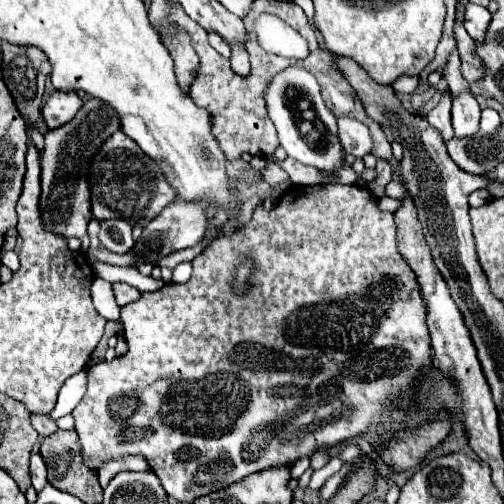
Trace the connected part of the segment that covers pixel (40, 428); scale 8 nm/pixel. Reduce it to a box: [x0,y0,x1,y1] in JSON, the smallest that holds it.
[32,416,56,436]

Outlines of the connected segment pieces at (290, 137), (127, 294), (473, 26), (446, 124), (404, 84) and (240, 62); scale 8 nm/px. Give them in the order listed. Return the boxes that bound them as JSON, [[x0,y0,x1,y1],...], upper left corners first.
[[266,68,344,172],[112,282,142,306],[464,2,492,42],[426,92,452,140],[392,76,420,94],[229,44,251,76]]

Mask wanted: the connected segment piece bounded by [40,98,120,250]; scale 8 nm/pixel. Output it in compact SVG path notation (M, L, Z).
M88 98L78 114L64 126L56 130L48 130L44 134L44 156L42 156L42 194L40 194L40 214L46 230L60 234L64 238L76 236L88 248L86 226L90 222L90 190L88 190L88 162L98 146L120 128L120 120L116 112L96 100Z

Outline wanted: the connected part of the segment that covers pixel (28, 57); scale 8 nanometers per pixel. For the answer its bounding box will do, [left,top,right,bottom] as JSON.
[2,42,52,132]

